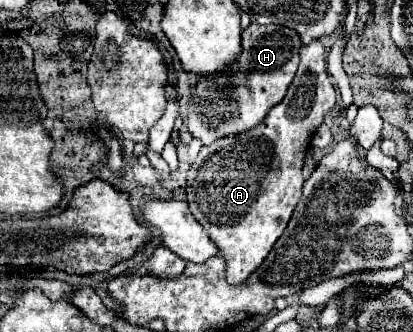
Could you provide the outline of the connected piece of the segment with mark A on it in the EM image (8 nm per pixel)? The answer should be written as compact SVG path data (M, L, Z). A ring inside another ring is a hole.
M312 41L304 45L300 59L298 73L284 101L274 105L260 125L220 137L202 147L188 169L186 195L190 211L226 257L230 285L246 281L286 229L302 197L302 165L310 139L336 103L336 91L326 73L326 51L322 43Z

